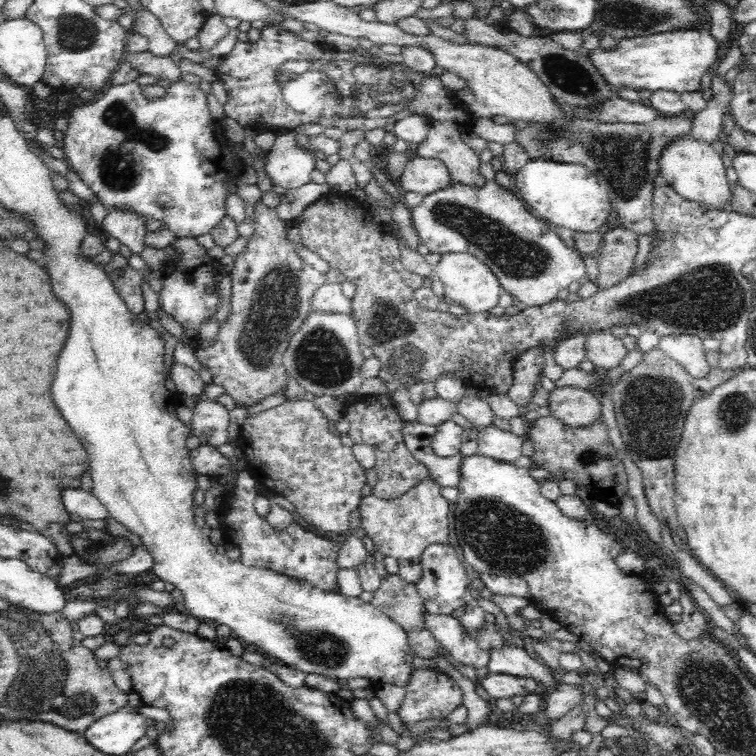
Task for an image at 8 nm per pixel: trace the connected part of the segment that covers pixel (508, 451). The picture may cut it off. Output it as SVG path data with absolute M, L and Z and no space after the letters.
M496 425L479 429L478 452L486 458L493 458L506 463L522 456L522 443L524 439L517 437L511 431L502 431Z

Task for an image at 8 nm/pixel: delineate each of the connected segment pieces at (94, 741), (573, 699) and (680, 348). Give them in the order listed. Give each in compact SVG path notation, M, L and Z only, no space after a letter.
M122 707L99 718L85 730L86 740L104 754L130 754L130 748L146 734L146 718L138 709Z
M566 683L558 684L557 688L549 693L545 699L545 708L542 716L548 720L559 719L564 716L573 706L583 704L587 691L577 686L570 686Z
M680 334L660 337L659 347L694 378L706 378L710 363L706 361L702 338L695 335Z

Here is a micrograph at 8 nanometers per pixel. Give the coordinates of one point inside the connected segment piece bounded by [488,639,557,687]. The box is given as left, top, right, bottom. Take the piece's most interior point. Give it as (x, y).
(512, 659)

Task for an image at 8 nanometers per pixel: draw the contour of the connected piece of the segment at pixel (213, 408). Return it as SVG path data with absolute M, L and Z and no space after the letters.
M208 398L199 401L194 407L189 425L191 434L194 434L201 444L218 447L228 443L228 426L230 426L228 411L217 401Z

